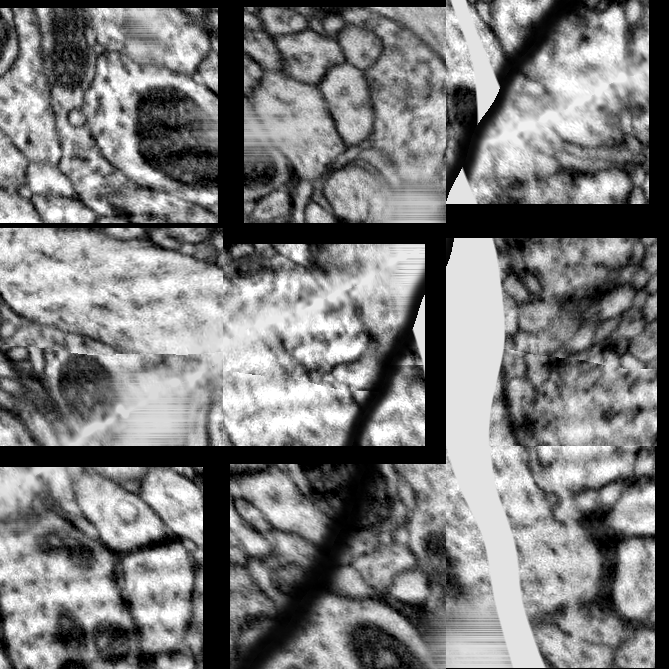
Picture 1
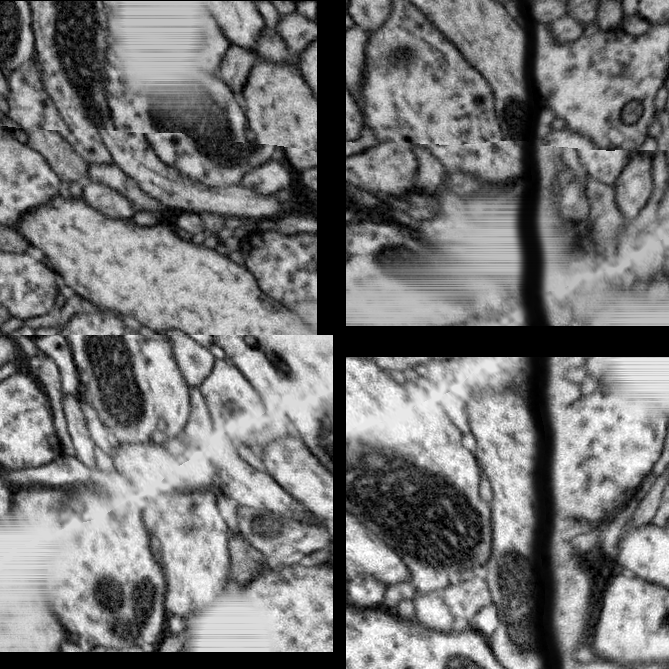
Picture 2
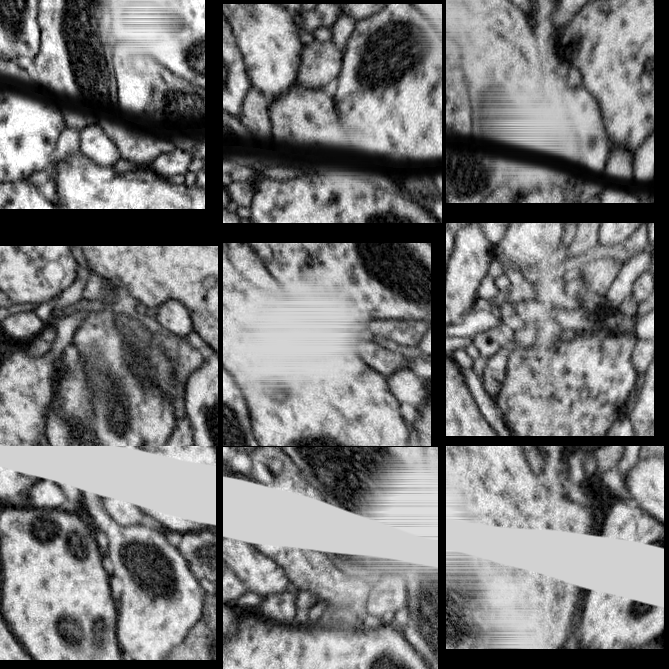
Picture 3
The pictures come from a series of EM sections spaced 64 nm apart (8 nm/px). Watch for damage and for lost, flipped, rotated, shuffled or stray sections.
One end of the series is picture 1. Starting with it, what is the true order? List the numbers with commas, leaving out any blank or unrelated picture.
1, 2, 3

